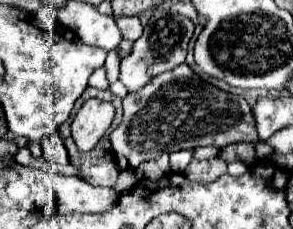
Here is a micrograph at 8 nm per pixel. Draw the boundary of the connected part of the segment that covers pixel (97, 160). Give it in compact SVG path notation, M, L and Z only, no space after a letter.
M104 135L88 153L82 153L72 139L64 139L64 145L68 149L70 163L82 171L84 181L100 187L112 187L116 183L120 171L114 167L114 151L110 147L108 135Z

